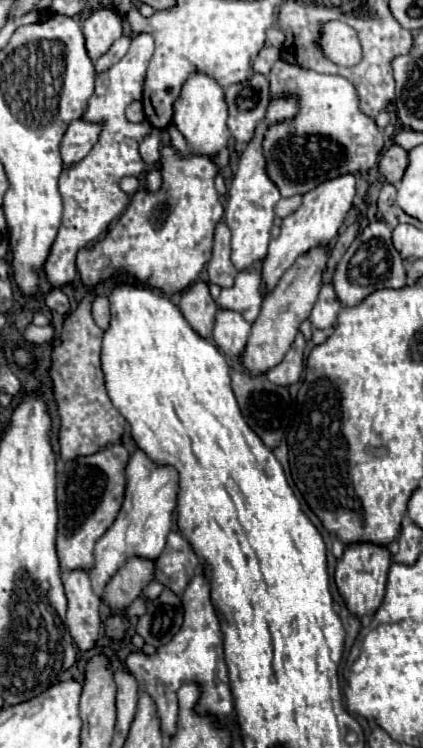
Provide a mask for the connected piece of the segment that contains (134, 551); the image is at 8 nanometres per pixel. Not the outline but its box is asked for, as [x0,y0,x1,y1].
[91,449,177,597]

